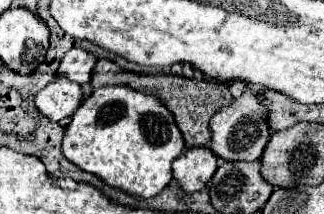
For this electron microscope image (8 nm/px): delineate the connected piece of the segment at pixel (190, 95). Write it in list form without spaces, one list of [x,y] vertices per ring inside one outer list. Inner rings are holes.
[[[99,59],[91,73],[91,89],[95,91],[95,89],[107,87],[107,85],[125,85],[135,91],[143,91],[143,93],[157,97],[175,115],[175,123],[185,139],[185,147],[189,147],[189,149],[205,147],[209,143],[211,115],[215,115],[215,111],[223,109],[225,105],[231,105],[231,101],[233,101],[233,97],[229,93],[229,85],[225,85],[225,83],[215,83],[211,79],[197,81],[197,79],[185,79],[185,77],[175,77],[175,75],[135,75],[135,73],[125,73],[125,71],[113,73],[109,69],[109,59]]]

